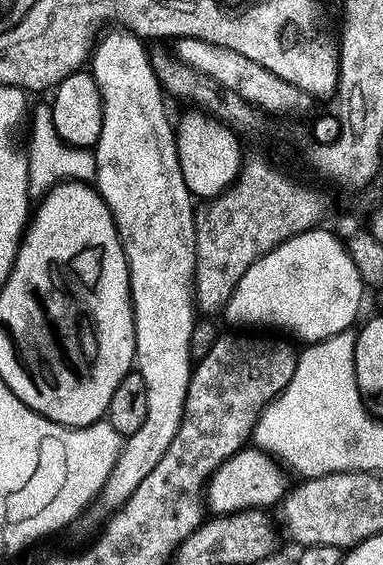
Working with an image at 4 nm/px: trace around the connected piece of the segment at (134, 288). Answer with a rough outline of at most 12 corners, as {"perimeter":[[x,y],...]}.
{"perimeter":[[99,38],[96,190],[148,417],[88,515],[168,453],[192,370],[195,200],[147,44]]}

